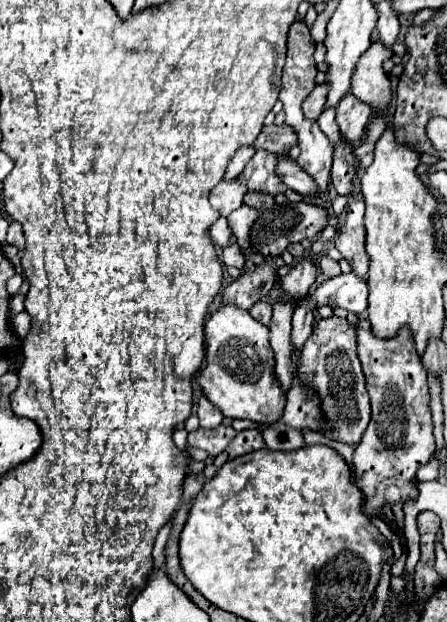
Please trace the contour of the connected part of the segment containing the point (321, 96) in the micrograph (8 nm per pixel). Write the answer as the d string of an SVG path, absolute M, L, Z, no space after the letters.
M321 83L311 91L309 99L305 99L303 111L305 111L307 119L317 119L321 115L325 101L327 101L327 91L329 91L329 83Z

